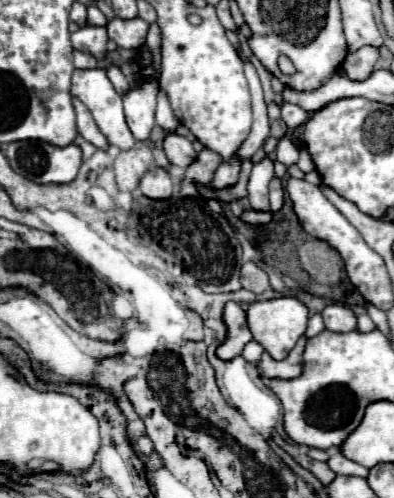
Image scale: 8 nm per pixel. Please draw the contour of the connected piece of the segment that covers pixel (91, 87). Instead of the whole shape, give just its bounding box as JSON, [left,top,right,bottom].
[71,68,137,150]

